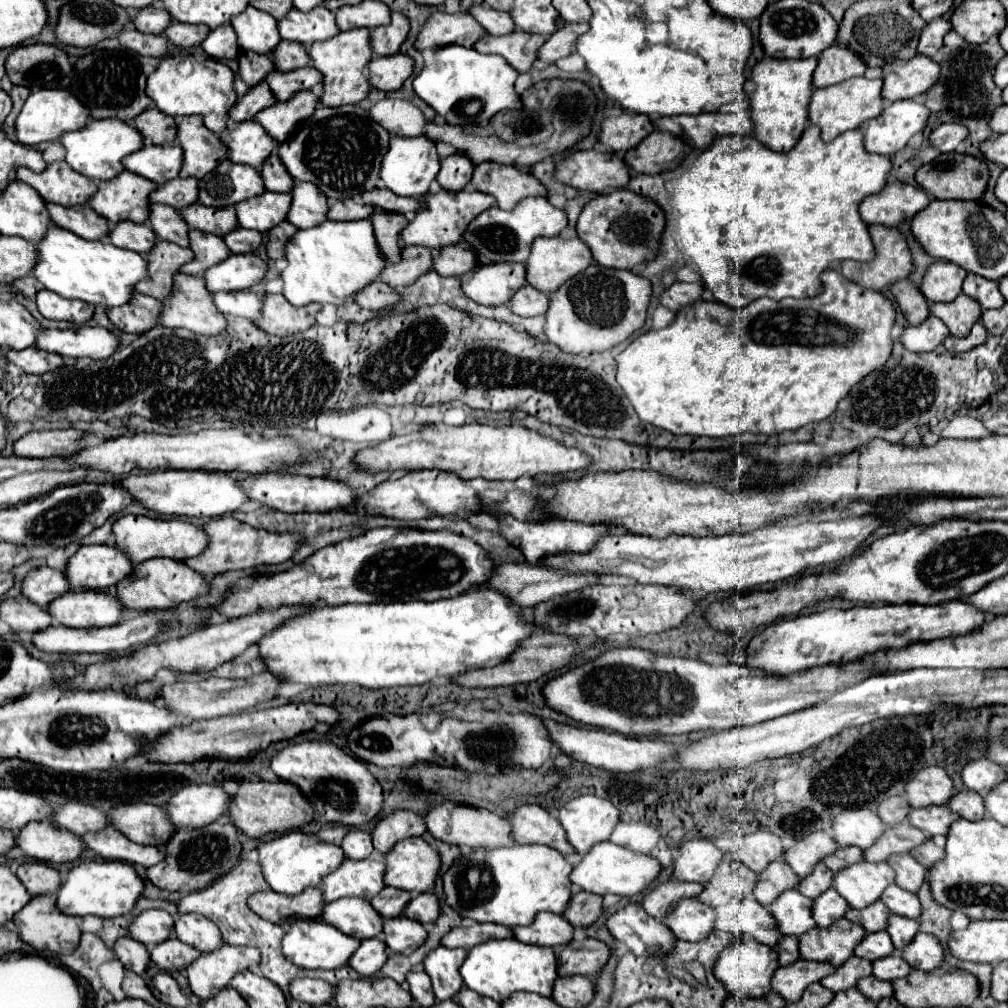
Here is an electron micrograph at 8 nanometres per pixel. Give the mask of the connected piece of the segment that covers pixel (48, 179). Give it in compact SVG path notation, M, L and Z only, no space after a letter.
M62 162L62 166L50 164L40 174L28 168L18 168L16 174L18 180L36 188L46 202L54 202L62 206L86 204L96 192L96 182L74 172L66 162Z

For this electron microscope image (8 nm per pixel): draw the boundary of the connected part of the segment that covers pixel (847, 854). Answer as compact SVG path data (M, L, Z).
M852 846L852 848L838 848L836 858L844 858L846 864L850 866L850 864L862 862L862 860L864 860L864 852L862 852L860 848L856 848L856 846Z

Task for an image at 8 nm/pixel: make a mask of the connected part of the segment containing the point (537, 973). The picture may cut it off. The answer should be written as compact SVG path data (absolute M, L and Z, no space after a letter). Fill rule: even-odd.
M488 940L468 950L468 956L460 968L464 984L470 990L480 992L496 1002L508 1000L514 992L534 992L540 996L552 996L552 984L558 978L556 952L544 946L530 946L518 940Z

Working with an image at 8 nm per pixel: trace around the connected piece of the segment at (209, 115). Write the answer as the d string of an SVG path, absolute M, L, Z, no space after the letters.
M182 52L178 56L168 56L160 62L154 74L148 76L146 94L154 100L158 110L170 116L192 116L200 114L204 116L204 124L212 128L212 132L220 134L226 128L228 120L228 108L236 104L236 92L234 92L234 72L222 64L220 60L196 60L194 56Z

